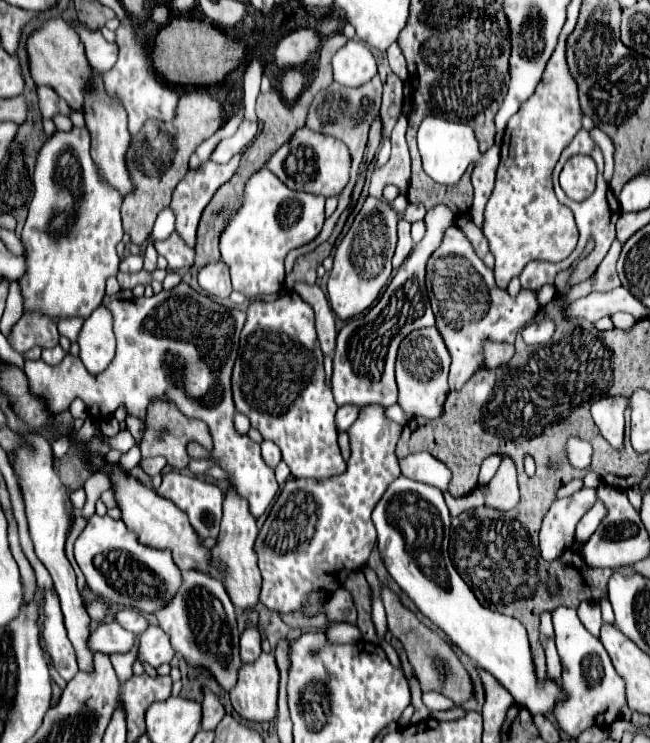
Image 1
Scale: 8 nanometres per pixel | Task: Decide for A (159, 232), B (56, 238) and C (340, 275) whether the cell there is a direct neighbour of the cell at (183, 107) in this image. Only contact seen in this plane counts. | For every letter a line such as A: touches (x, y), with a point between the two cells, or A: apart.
A: touches (155, 220)
B: touches (121, 216)
C: apart

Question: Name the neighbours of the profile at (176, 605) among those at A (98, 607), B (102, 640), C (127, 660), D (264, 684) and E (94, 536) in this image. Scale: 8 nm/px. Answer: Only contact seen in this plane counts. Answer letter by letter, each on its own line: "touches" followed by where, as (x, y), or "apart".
A: apart
B: apart
C: apart
D: touches (237, 678)
E: touches (173, 596)

